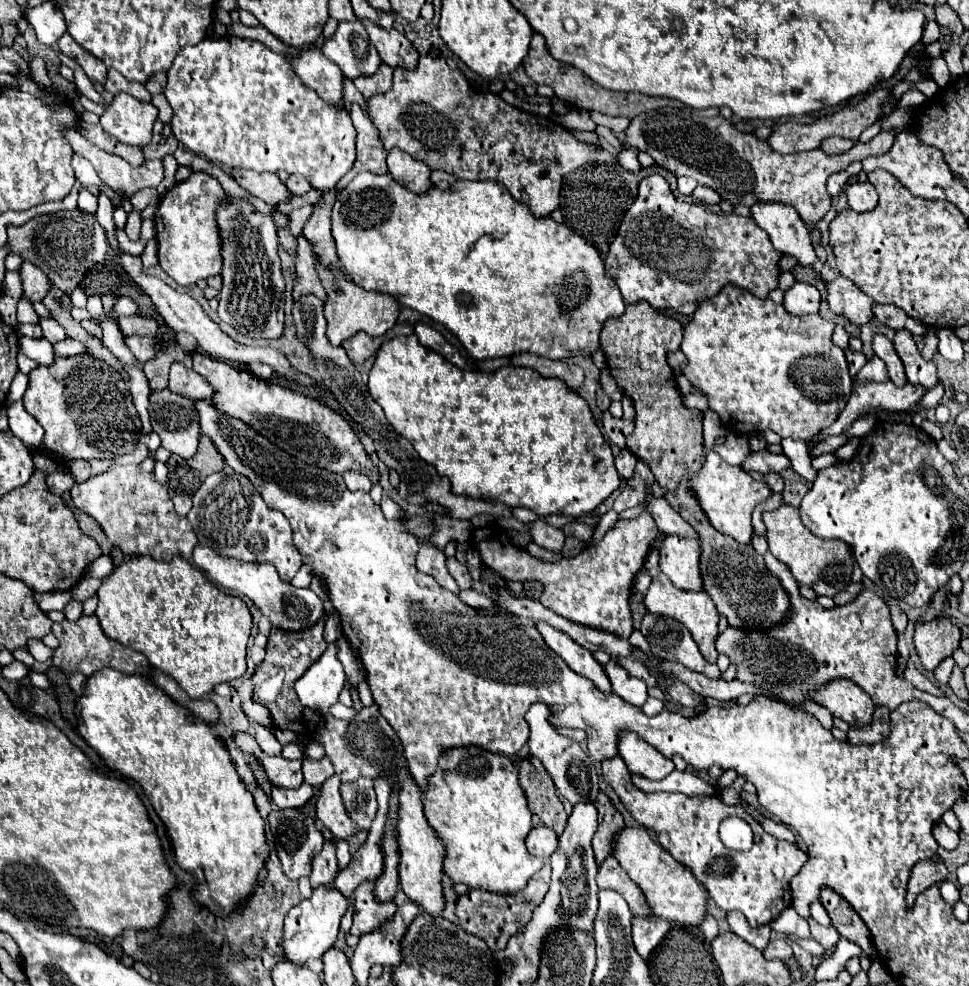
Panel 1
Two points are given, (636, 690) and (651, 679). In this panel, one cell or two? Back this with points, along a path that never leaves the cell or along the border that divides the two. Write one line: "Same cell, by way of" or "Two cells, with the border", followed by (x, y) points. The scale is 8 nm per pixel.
Two cells, with the border (618, 659), (618, 663), (623, 668), (626, 668), (631, 676), (643, 680), (647, 688)

